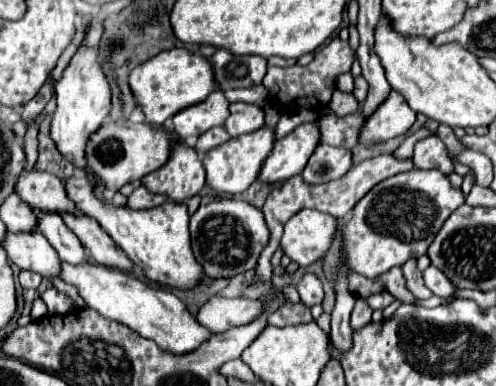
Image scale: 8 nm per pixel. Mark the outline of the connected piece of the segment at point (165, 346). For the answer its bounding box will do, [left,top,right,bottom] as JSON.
[62,262,210,354]

